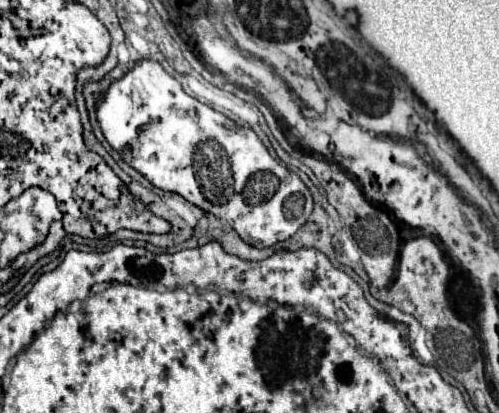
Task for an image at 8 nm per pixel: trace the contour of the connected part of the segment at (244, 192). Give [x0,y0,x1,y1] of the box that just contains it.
[96,60,314,248]

